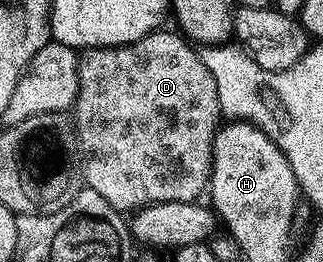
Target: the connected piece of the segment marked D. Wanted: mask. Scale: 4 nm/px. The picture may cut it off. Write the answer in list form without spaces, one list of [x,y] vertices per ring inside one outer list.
[[[167,30],[150,31],[145,37],[132,43],[125,43],[120,47],[88,47],[77,59],[79,88],[73,108],[73,126],[75,136],[79,138],[83,182],[97,193],[101,193],[101,197],[105,197],[105,201],[109,201],[109,205],[113,205],[120,213],[134,213],[144,207],[150,207],[153,203],[194,203],[200,198],[198,195],[202,191],[204,194],[209,187],[213,158],[211,150],[215,144],[215,133],[221,126],[217,84],[213,81],[213,73],[209,73],[209,69],[201,61],[199,51],[182,34]]]

